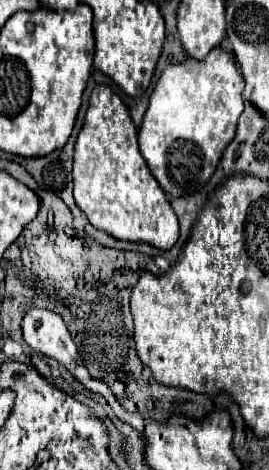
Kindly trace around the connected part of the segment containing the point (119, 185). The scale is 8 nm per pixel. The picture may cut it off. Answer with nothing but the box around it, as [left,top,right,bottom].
[72,86,178,250]

